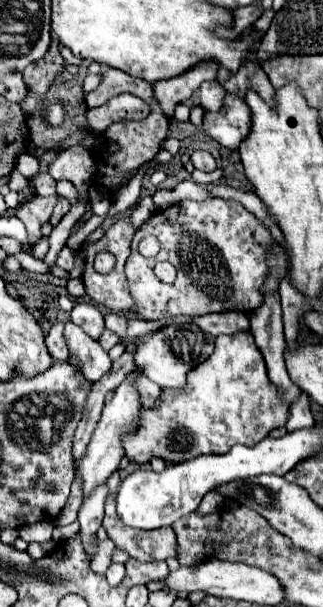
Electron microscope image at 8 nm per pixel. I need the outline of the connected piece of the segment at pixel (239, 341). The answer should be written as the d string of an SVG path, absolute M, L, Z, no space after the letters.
M240 331L234 335L218 335L214 353L188 373L188 383L182 389L164 389L160 399L152 409L142 409L138 431L124 437L126 457L134 463L150 463L152 457L162 457L166 463L182 463L200 455L222 455L228 453L236 443L254 447L272 429L284 427L290 413L290 405L278 401L278 389L268 381L264 357L254 345L250 331Z

